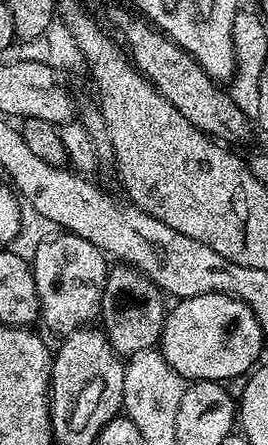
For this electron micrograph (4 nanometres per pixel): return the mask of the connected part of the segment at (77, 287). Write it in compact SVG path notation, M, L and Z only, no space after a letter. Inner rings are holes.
M66 231L58 235L60 237L43 241L36 247L33 272L42 324L47 324L58 335L66 335L84 328L90 322L87 320L100 312L109 265L104 253L93 247L93 243Z

